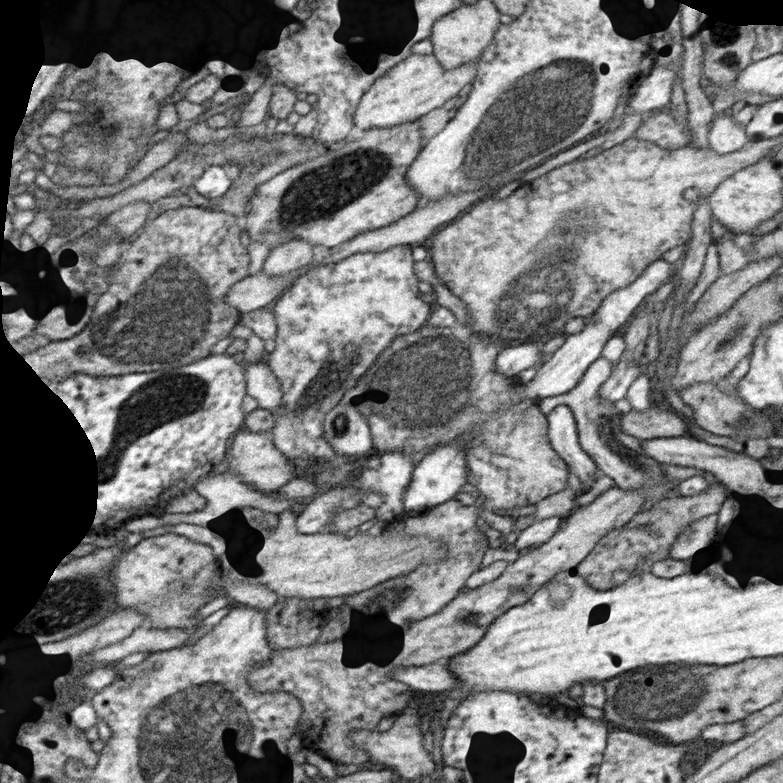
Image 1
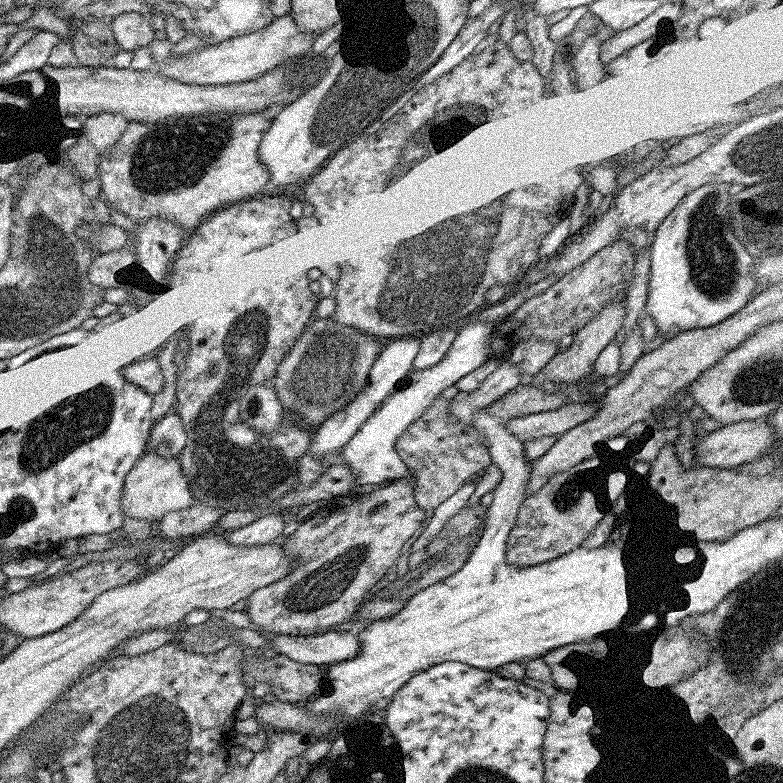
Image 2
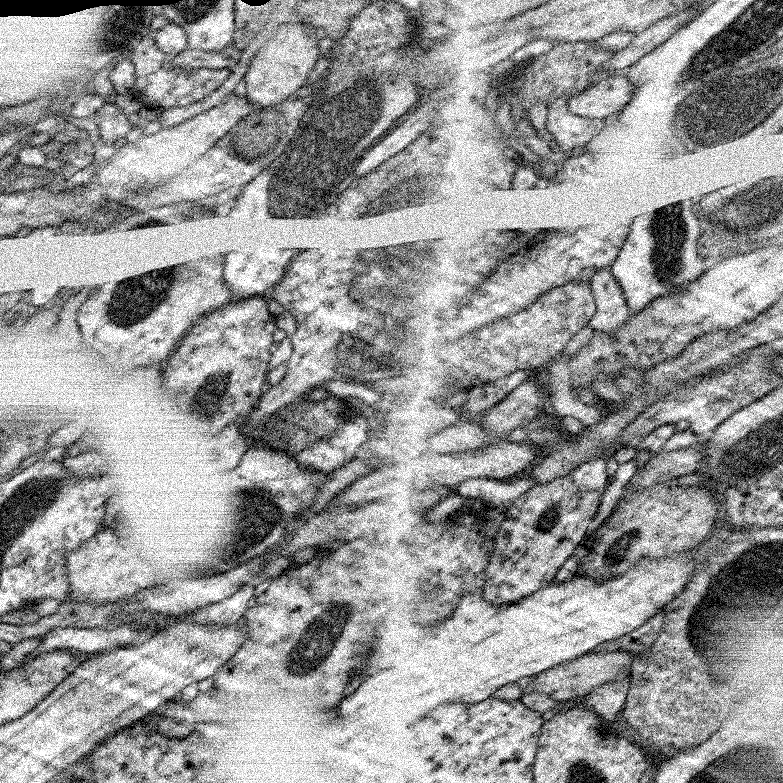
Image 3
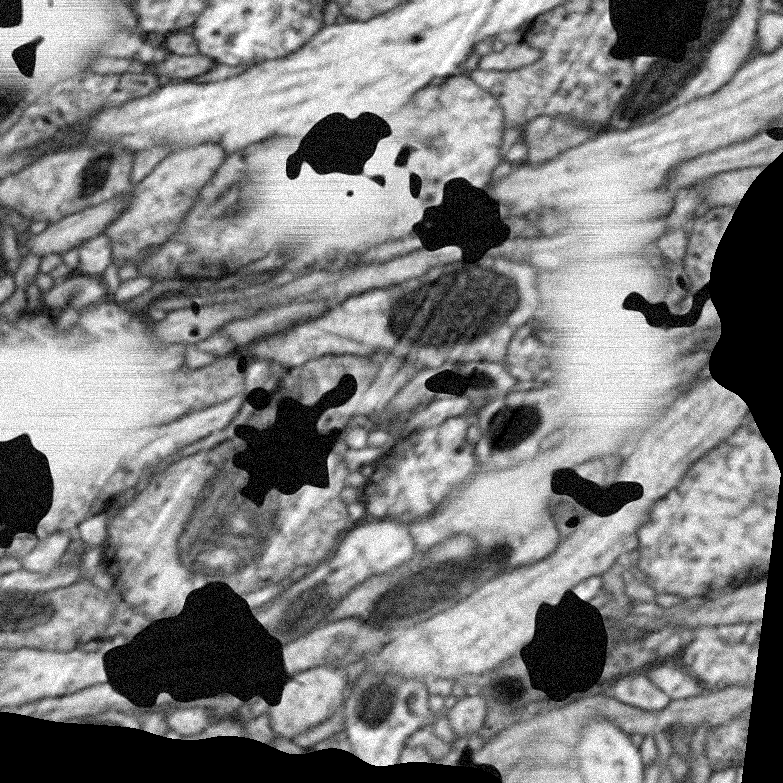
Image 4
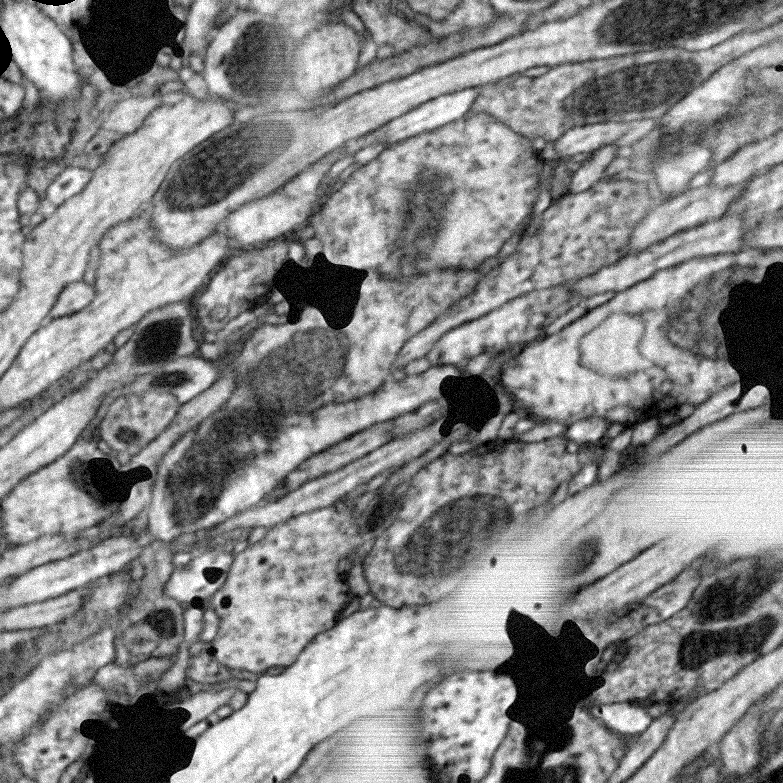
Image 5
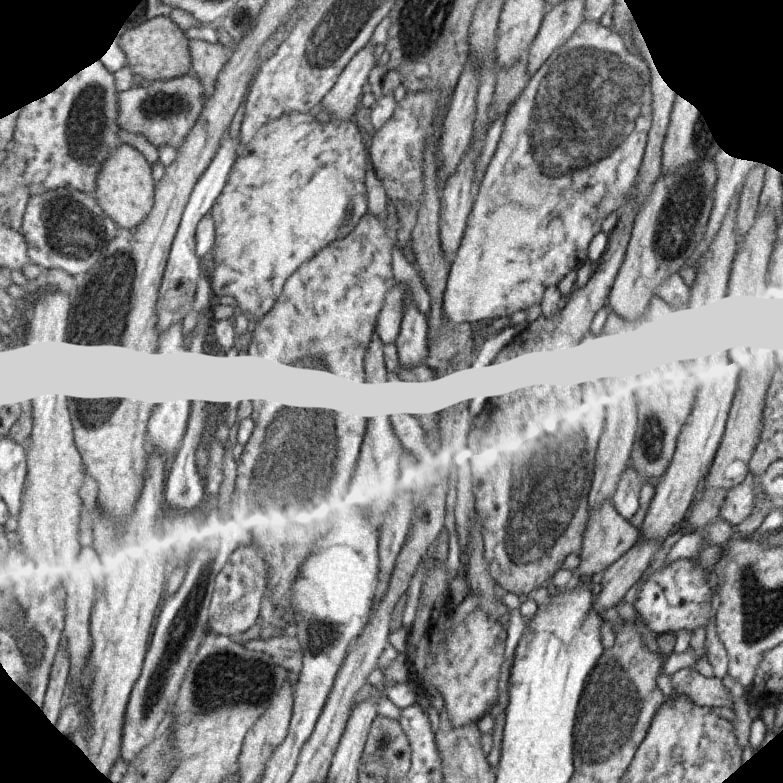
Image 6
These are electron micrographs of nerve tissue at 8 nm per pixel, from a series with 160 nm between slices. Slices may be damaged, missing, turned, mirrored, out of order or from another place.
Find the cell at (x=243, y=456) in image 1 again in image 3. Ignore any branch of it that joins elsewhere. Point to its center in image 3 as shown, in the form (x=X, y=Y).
(x=107, y=570)

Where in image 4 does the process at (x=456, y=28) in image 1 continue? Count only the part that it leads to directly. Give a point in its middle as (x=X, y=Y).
(x=310, y=697)

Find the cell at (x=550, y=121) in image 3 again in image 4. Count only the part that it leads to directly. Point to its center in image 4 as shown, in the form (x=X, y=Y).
(x=46, y=555)

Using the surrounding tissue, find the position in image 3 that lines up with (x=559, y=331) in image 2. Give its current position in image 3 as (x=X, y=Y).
(x=527, y=348)

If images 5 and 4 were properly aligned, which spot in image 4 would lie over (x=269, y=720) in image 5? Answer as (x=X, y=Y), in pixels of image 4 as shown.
(x=453, y=31)

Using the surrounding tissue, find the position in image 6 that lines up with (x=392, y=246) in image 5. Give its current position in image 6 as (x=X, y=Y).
(x=284, y=262)

